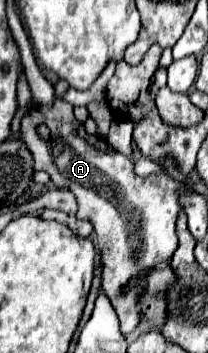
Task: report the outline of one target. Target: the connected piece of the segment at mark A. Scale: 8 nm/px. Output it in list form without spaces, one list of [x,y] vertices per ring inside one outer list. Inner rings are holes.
[[[56,99],[56,103],[52,103],[52,107],[46,105],[38,105],[34,109],[30,109],[22,121],[20,121],[20,141],[30,149],[32,157],[34,157],[34,171],[46,171],[52,179],[52,183],[56,187],[66,187],[70,189],[78,203],[80,203],[80,211],[78,211],[78,219],[88,219],[94,225],[94,231],[98,235],[98,247],[100,247],[100,261],[102,261],[102,291],[106,293],[106,297],[110,299],[112,307],[118,313],[120,325],[122,325],[122,333],[128,335],[132,333],[138,323],[140,323],[140,313],[138,313],[138,297],[142,293],[142,289],[146,289],[146,273],[150,269],[154,269],[156,265],[162,265],[166,261],[172,259],[174,249],[178,247],[178,237],[176,237],[176,217],[182,211],[180,203],[178,203],[178,195],[180,191],[192,191],[188,185],[176,183],[172,181],[168,175],[164,173],[154,173],[148,177],[138,177],[132,169],[132,161],[124,155],[120,155],[118,151],[114,151],[106,139],[100,139],[96,135],[86,135],[84,125],[76,121],[74,117],[74,107]],[[44,123],[46,127],[50,127],[50,139],[44,141],[40,139],[36,125]],[[136,279],[136,285],[130,285],[130,281]]]

